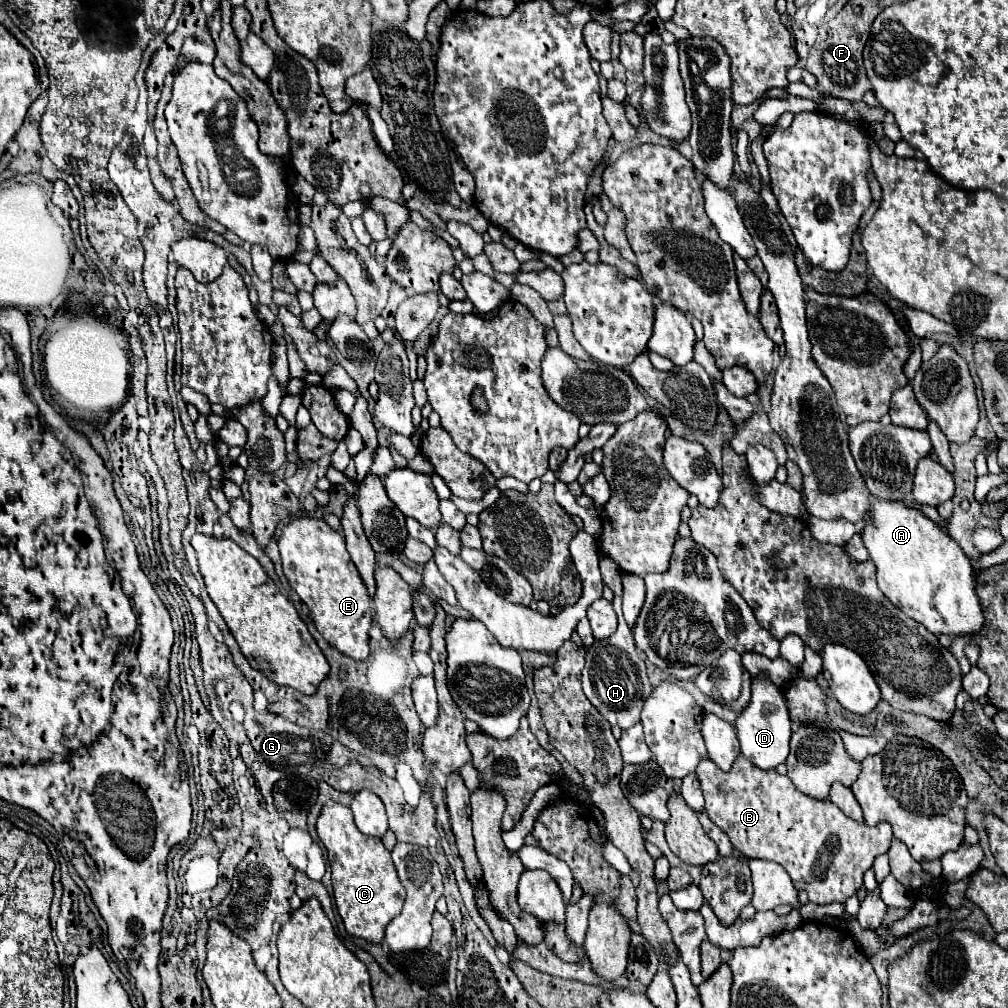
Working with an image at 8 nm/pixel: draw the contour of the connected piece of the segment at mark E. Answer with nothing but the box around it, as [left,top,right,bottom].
[279,518,373,660]

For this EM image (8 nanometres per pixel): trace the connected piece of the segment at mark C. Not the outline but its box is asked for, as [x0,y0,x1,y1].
[317,802,405,942]

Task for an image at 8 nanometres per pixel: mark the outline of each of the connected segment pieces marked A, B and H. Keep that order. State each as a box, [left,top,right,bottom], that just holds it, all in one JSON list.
[[861,500,983,636],[695,756,891,904],[583,606,653,730]]

